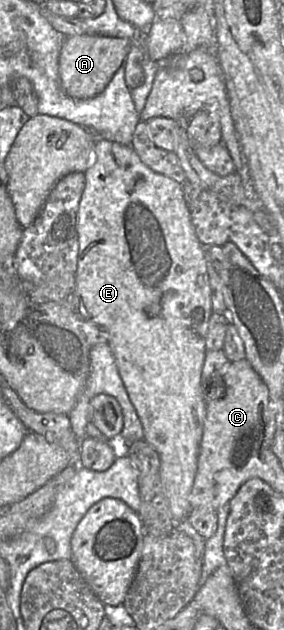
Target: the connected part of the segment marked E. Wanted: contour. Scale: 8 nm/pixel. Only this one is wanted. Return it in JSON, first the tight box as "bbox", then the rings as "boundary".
{"bbox":[73,138,212,525],"boundary":[[[96,138],[89,153],[85,187],[77,211],[78,259],[73,293],[73,312],[82,321],[96,325],[107,334],[108,345],[115,358],[119,375],[143,427],[143,439],[158,453],[160,478],[167,498],[171,516],[176,525],[187,522],[192,511],[190,492],[197,472],[199,445],[206,416],[206,403],[201,390],[201,375],[206,354],[206,338],[212,315],[211,286],[205,247],[199,241],[191,221],[190,211],[184,197],[183,185],[156,173],[147,167],[131,145],[123,145],[104,138]]]}

